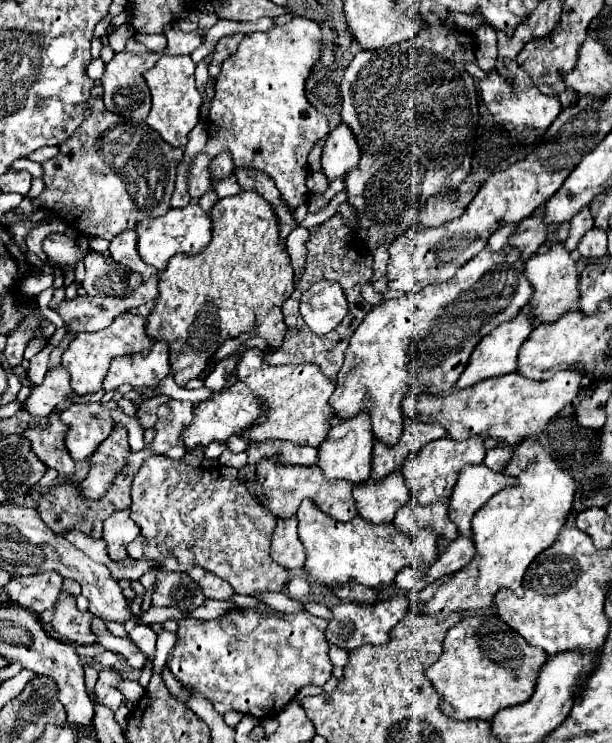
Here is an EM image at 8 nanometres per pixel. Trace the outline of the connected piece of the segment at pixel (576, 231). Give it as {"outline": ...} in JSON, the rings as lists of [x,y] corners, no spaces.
{"outline":[[[587,206],[587,208],[583,208],[579,214],[575,214],[571,218],[571,232],[569,232],[569,238],[565,240],[565,246],[569,250],[575,250],[579,240],[583,238],[583,234],[587,230],[591,230],[591,228],[593,228],[593,216],[591,216],[591,208]]]}

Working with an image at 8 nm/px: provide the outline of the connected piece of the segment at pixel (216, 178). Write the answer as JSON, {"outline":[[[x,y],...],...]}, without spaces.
{"outline":[[[229,152],[219,154],[215,160],[211,160],[211,186],[217,186],[221,178],[227,178],[233,174],[233,160]]]}

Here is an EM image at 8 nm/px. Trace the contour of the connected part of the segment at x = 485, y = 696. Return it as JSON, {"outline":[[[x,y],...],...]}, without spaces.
{"outline":[[[465,616],[457,626],[453,626],[443,640],[441,658],[425,670],[425,676],[439,694],[441,712],[453,720],[491,720],[499,710],[527,702],[535,692],[537,672],[547,660],[547,654],[541,648],[529,646],[525,638],[503,620],[497,624],[483,624],[483,620],[483,616]]]}

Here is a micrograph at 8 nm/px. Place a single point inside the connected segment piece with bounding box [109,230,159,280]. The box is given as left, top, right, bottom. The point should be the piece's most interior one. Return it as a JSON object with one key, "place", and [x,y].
{"place":[123,249]}

